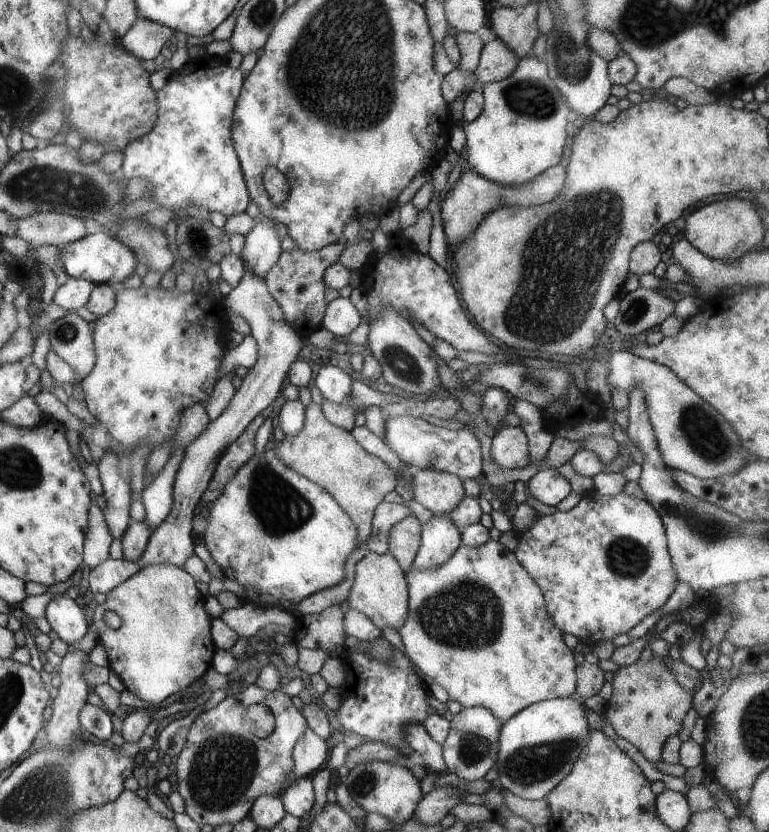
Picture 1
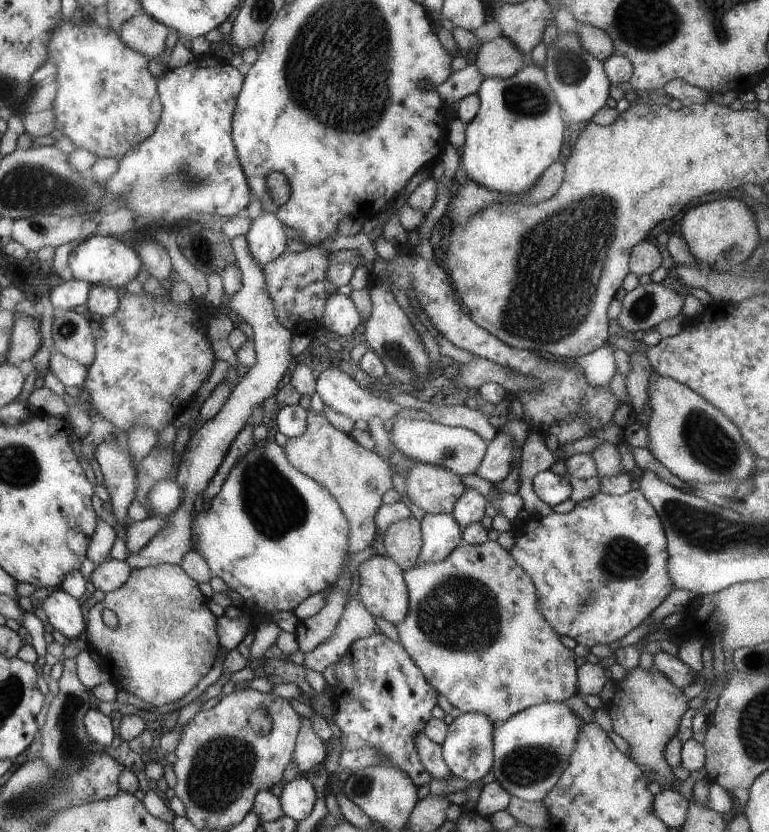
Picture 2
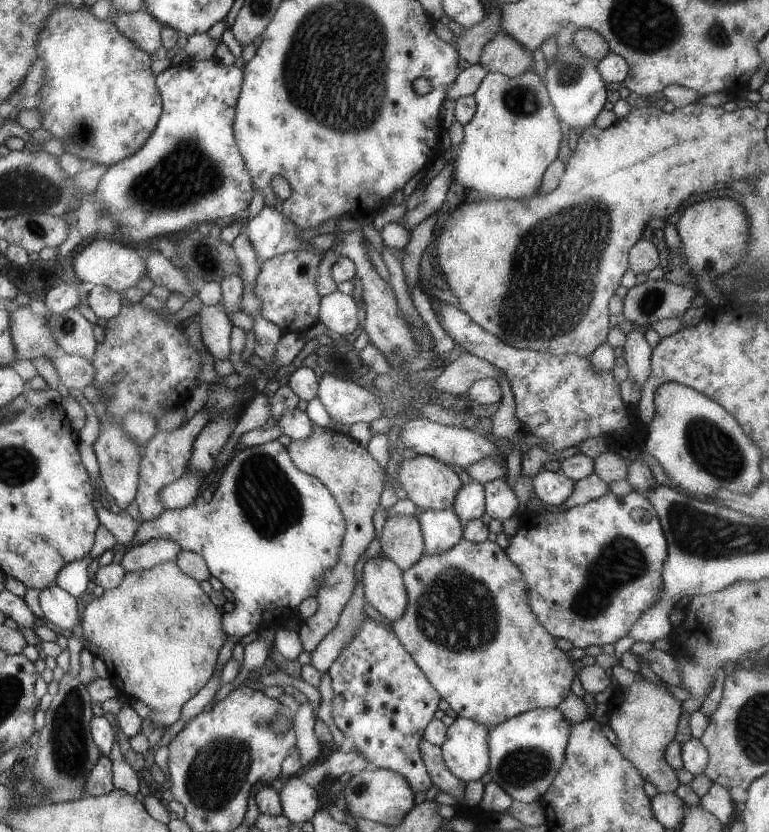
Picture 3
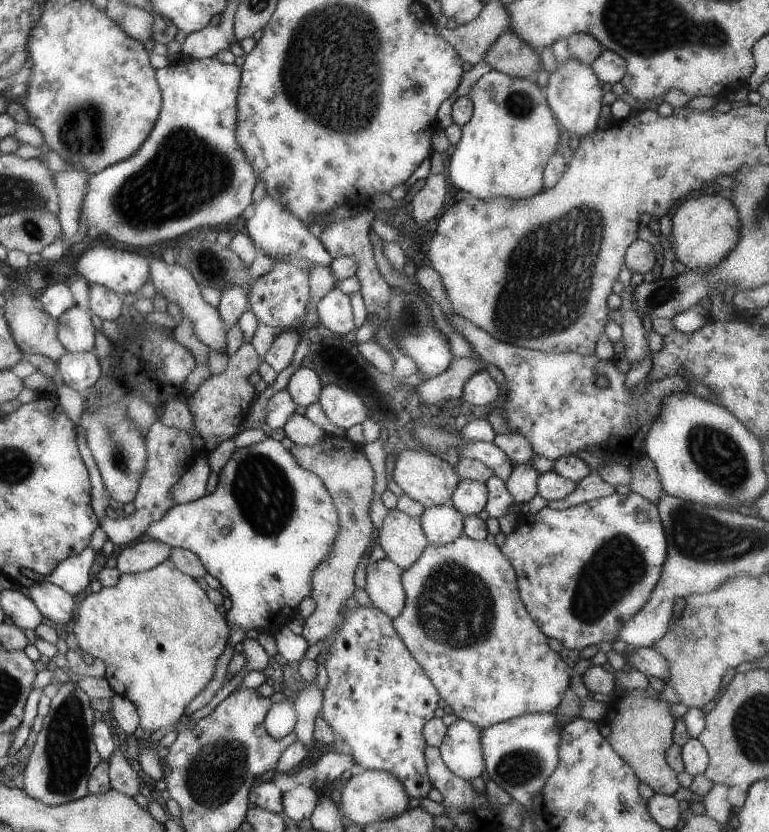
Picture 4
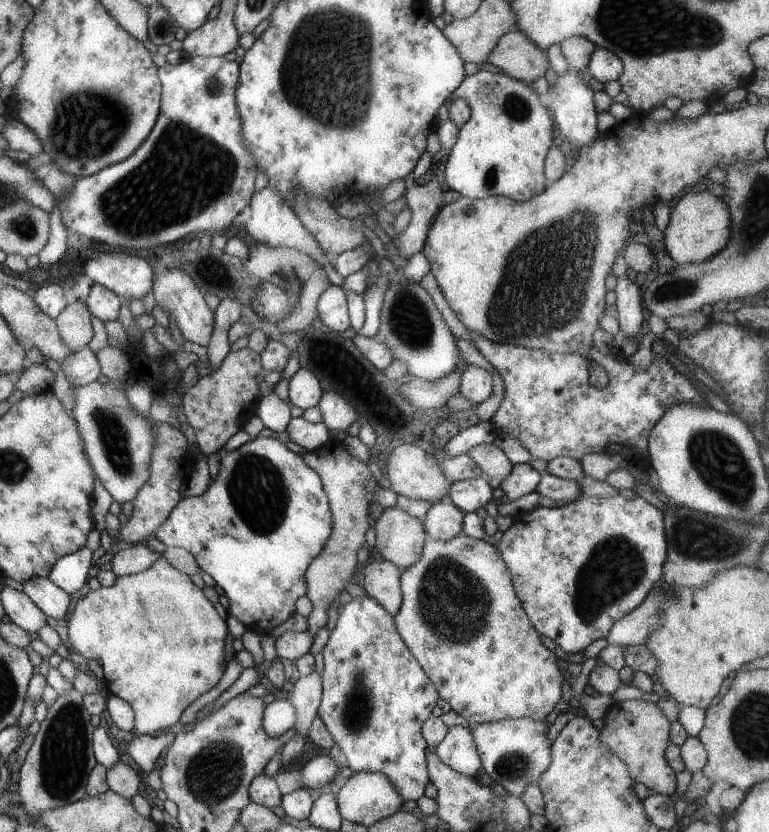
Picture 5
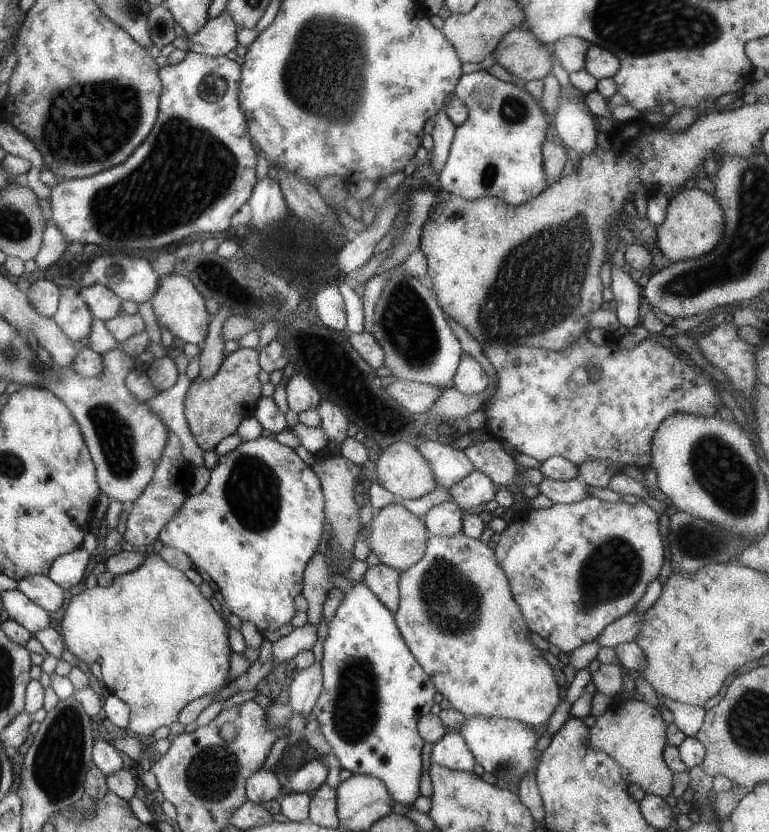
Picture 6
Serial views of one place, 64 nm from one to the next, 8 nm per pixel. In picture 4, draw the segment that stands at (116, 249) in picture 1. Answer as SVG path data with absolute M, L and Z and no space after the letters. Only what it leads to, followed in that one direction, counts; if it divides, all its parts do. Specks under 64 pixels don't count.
M98 244L85 250L77 260L75 268L77 274L83 276L89 286L92 284L103 286L120 296L139 293L141 286L150 279L148 262L143 256L125 250L107 247L104 244Z

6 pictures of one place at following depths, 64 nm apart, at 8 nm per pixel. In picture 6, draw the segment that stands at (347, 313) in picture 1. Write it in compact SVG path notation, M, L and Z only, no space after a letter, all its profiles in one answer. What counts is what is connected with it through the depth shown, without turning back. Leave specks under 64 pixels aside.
M327 284L313 296L312 302L313 312L327 328L335 332L345 328L345 304L336 284Z

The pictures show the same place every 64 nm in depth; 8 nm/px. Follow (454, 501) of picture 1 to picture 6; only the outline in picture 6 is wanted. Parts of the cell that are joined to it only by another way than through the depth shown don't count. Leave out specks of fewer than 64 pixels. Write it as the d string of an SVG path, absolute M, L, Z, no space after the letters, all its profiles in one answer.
M396 442L383 448L374 465L374 482L396 498L418 499L437 488L427 462L409 443Z

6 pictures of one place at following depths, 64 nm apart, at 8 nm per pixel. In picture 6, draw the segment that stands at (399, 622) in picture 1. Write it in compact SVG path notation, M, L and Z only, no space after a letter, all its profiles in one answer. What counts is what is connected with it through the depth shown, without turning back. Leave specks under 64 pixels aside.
M379 562L368 566L364 572L361 584L369 588L369 592L391 612L395 614L399 604L398 578L400 573Z

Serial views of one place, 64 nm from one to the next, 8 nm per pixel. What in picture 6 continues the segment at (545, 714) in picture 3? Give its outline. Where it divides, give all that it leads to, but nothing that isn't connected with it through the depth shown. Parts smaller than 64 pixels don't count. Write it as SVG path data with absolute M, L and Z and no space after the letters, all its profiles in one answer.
M481 716L465 717L457 732L461 734L467 750L475 758L475 762L485 772L493 774L496 780L503 780L509 784L521 782L521 778L537 768L541 752L536 750L536 741L539 738L534 736L533 726L526 726L523 722L511 719L481 718Z

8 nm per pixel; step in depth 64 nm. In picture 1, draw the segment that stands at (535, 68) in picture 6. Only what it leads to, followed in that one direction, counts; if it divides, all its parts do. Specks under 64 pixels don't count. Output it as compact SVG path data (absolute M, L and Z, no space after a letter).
M498 37L482 44L477 67L474 71L476 82L481 85L499 81L513 73L520 60L503 40Z

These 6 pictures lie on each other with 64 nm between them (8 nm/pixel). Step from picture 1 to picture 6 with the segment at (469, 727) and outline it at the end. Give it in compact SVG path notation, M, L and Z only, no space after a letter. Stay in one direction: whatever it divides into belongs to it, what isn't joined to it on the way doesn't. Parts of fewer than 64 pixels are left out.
M451 729L433 743L429 762L454 771L473 772L475 758L467 750L461 734L457 730Z

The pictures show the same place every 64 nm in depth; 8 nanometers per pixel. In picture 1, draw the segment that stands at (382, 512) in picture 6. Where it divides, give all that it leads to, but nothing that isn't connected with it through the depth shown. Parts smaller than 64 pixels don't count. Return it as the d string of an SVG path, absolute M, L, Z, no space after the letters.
M414 515L407 516L396 524L387 533L389 554L399 564L403 572L410 570L420 544L420 523Z

